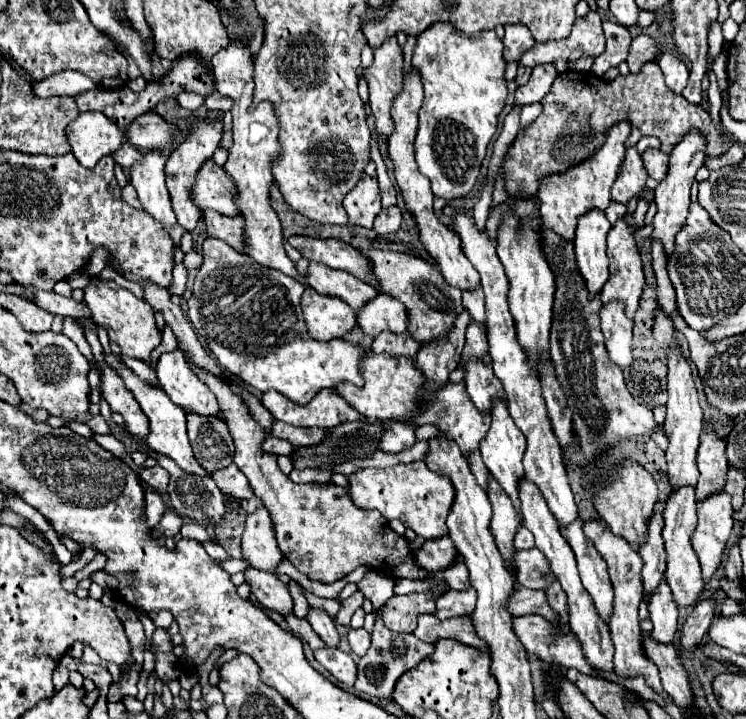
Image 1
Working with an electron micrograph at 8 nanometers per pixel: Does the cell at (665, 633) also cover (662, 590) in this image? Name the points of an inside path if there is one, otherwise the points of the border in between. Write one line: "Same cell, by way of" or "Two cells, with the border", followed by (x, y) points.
Same cell, by way of (668, 630)

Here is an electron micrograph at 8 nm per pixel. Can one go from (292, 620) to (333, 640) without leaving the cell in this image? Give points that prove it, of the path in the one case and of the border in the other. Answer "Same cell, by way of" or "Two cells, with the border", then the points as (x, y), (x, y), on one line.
Two cells, with the border (306, 618), (306, 620), (309, 620), (312, 630), (320, 637), (320, 640), (323, 640), (323, 643), (326, 645), (326, 647)

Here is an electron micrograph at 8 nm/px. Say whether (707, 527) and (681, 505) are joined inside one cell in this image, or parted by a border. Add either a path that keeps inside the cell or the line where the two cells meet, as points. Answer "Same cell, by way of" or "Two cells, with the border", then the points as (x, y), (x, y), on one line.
Two cells, with the border (698, 502), (696, 506), (698, 523), (693, 535), (691, 535), (691, 543), (700, 563), (700, 568), (702, 571), (702, 580), (704, 581), (704, 584)

